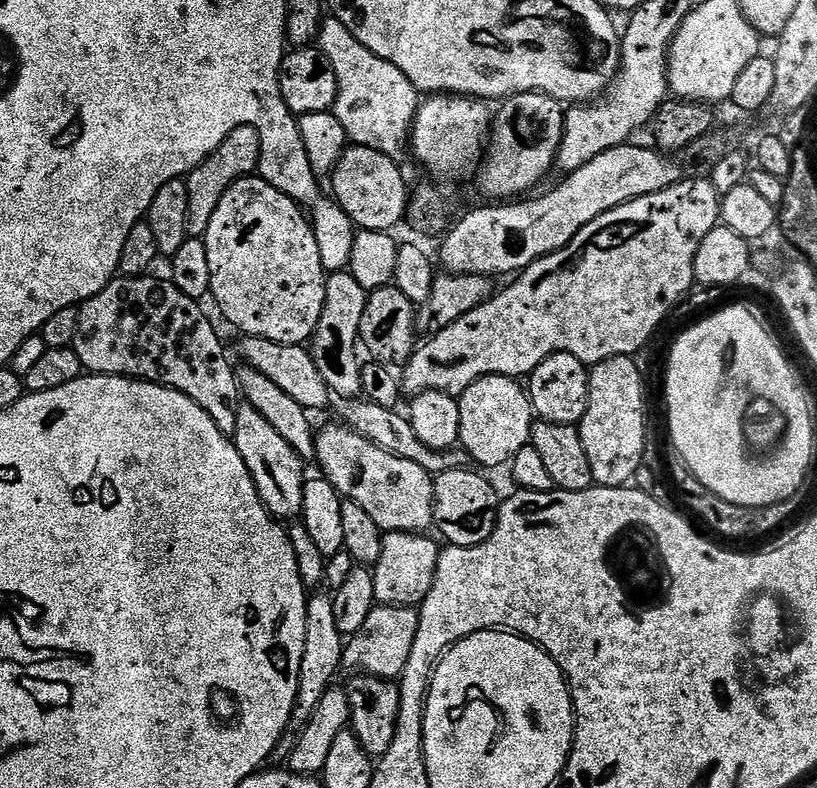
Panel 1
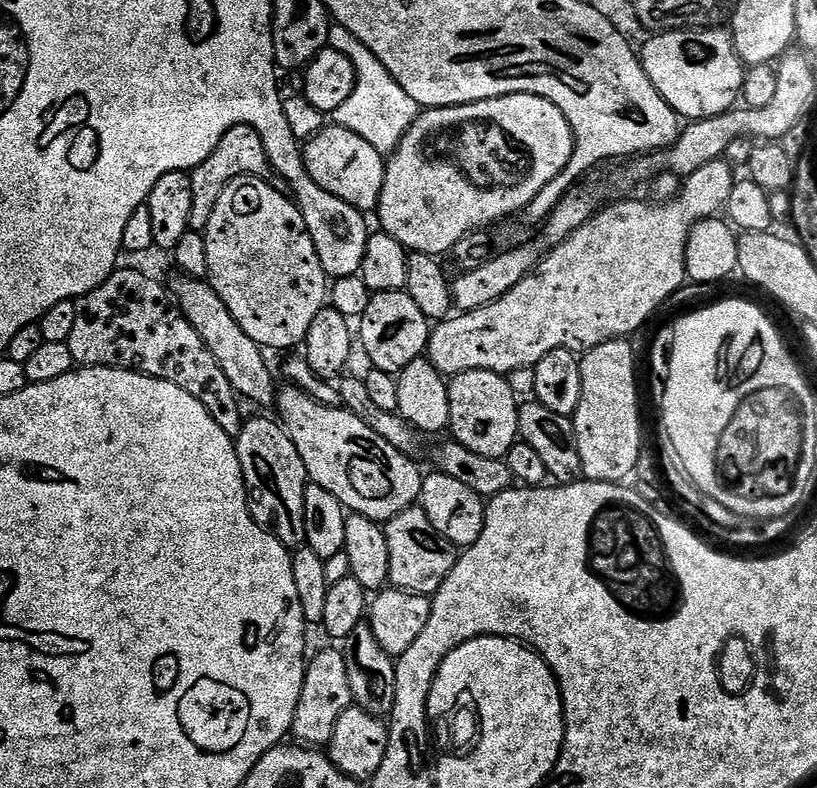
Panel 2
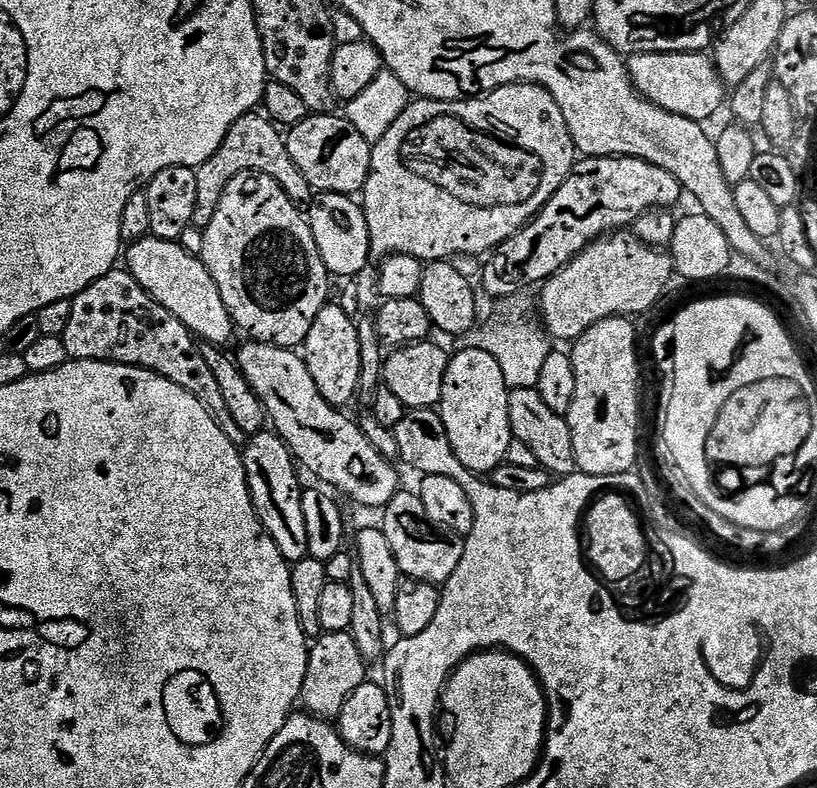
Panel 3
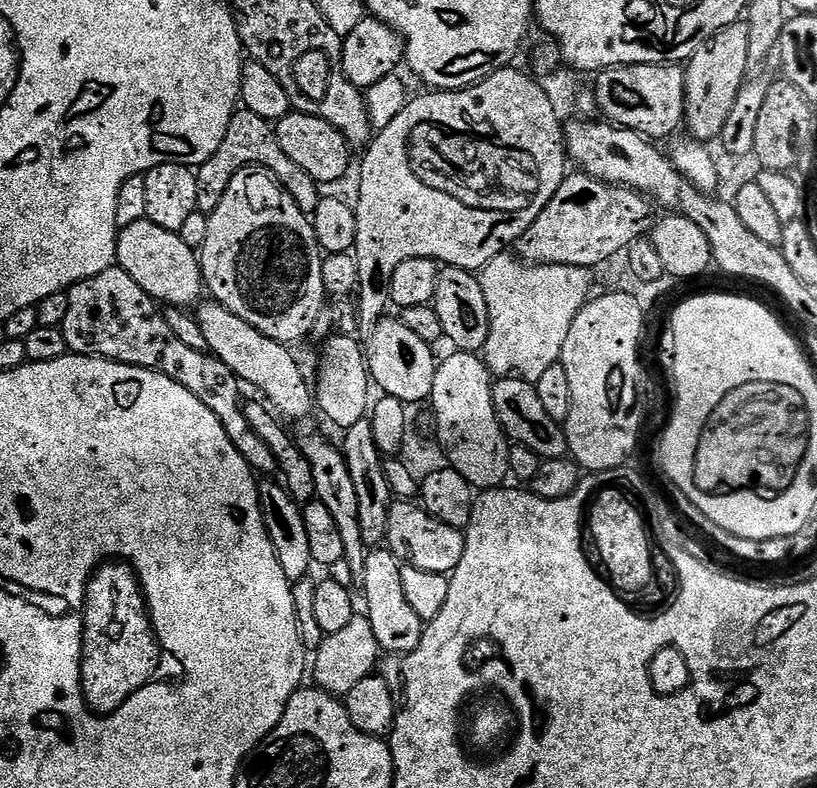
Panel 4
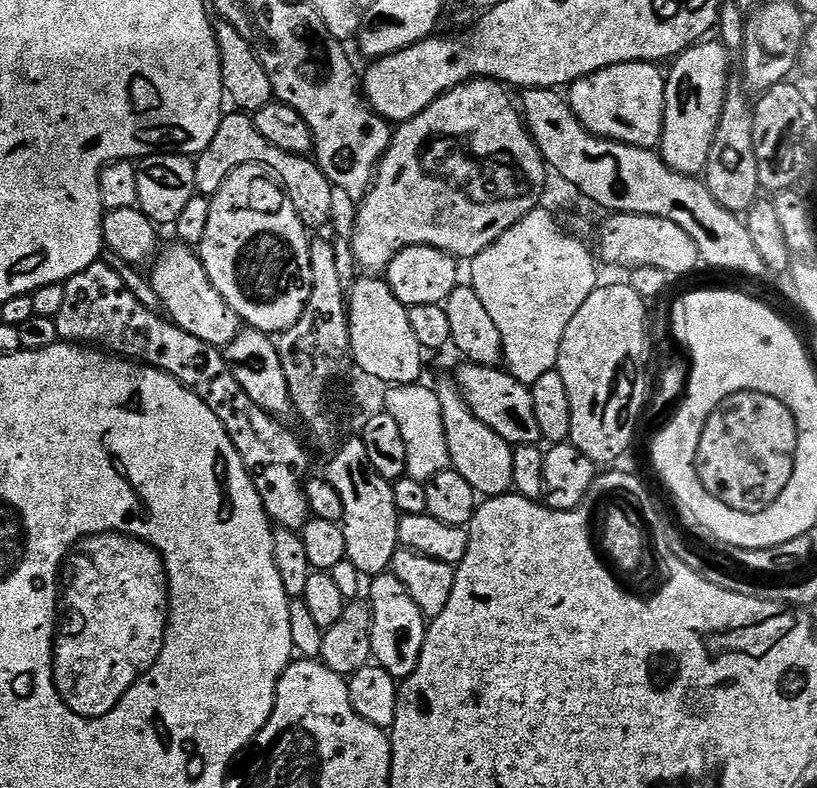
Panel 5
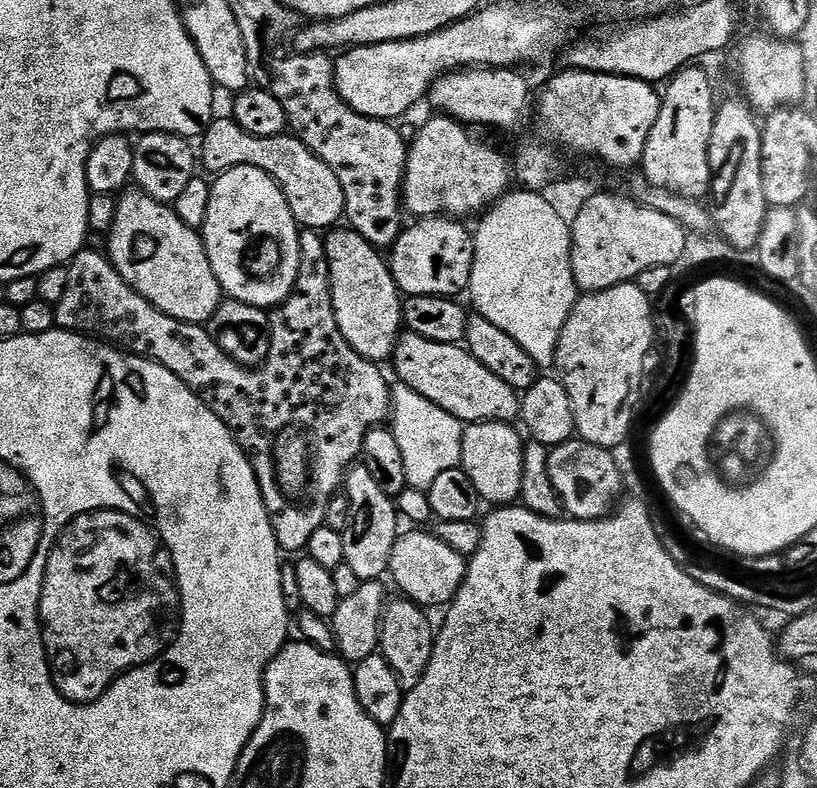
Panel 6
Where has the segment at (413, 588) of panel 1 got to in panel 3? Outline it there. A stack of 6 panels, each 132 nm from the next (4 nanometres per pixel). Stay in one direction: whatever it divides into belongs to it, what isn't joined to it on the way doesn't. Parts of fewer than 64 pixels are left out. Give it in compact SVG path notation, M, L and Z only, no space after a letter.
M397 492L396 497L383 508L382 516L386 542L390 542L390 550L394 550L394 558L398 558L398 566L407 579L443 586L450 574L458 570L458 562L462 562L464 537L433 522L426 514L426 506L422 506L419 496Z

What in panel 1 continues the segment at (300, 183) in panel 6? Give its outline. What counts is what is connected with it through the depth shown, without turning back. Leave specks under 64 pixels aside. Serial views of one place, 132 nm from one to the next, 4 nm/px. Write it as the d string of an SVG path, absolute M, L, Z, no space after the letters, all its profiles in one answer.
M247 124L235 128L226 138L226 142L222 142L222 146L218 146L218 150L214 150L214 154L210 154L193 172L188 173L186 183L188 186L189 237L204 237L210 218L214 214L218 202L226 194L228 187L246 176L253 175L261 167L261 164L260 135L256 128Z

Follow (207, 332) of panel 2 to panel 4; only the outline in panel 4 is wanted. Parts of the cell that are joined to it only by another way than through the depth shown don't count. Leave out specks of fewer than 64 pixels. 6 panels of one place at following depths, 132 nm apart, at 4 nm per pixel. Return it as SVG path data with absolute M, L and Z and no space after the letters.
M147 218L119 229L116 264L126 274L130 274L130 278L134 278L134 282L138 282L146 294L164 306L187 309L187 304L195 305L201 299L200 292L205 291L197 249L186 246L180 233L162 230L162 226Z

